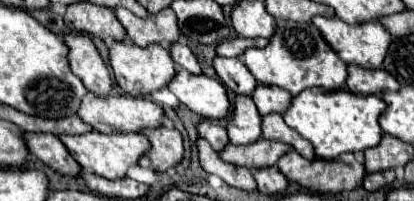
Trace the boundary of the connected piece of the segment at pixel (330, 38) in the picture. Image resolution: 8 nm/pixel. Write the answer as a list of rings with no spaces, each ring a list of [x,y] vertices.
[[[314,18],[312,22],[346,64],[368,70],[382,68],[392,36],[380,22],[366,22],[366,26],[350,26],[340,18]]]

